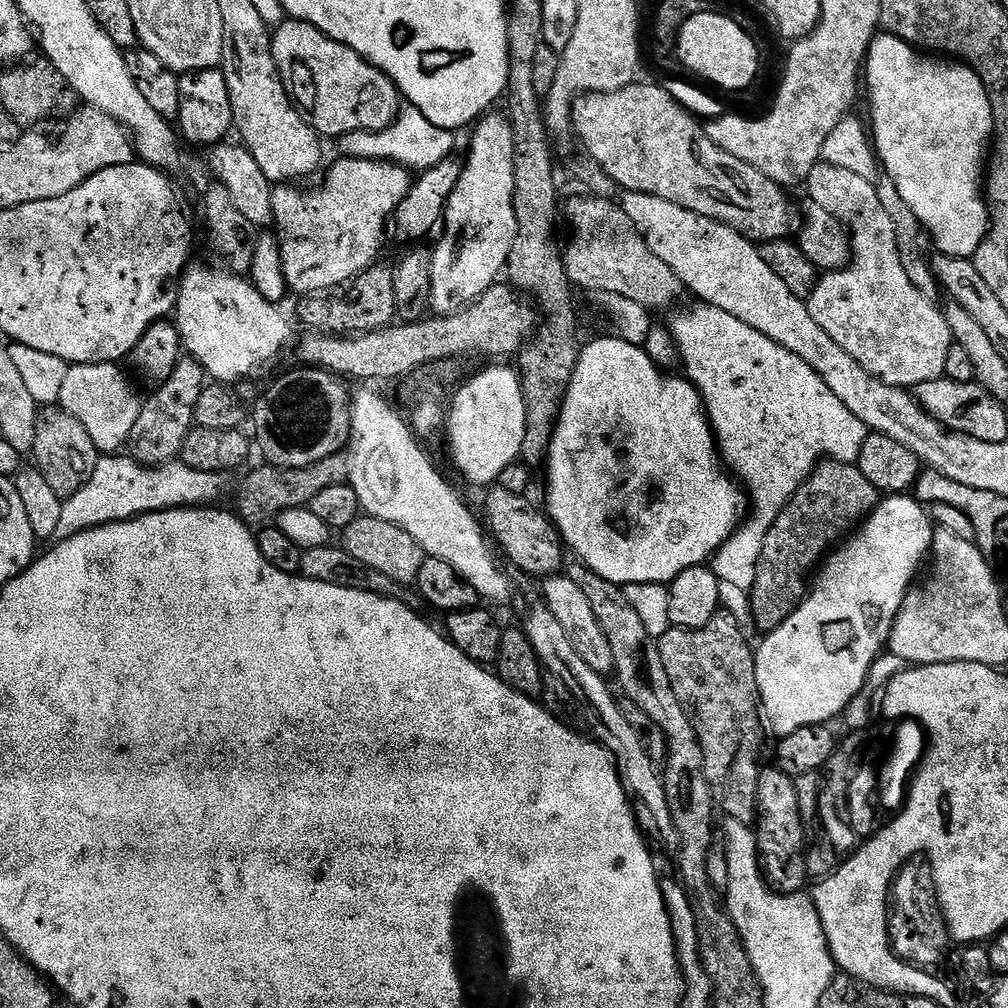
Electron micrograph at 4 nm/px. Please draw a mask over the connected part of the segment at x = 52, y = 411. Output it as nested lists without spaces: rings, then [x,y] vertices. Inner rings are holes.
[[[48,406],[40,412],[40,421],[36,424],[36,441],[31,455],[36,456],[35,467],[50,482],[50,490],[62,498],[73,496],[94,474],[94,466],[101,458],[101,453],[94,446],[94,438],[86,432],[86,426],[74,418],[74,414],[64,411],[59,406]]]

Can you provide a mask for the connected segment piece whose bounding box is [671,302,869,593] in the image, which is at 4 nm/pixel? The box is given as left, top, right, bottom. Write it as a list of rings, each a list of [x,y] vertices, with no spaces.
[[[703,302],[693,305],[685,312],[671,313],[672,340],[680,351],[687,379],[704,400],[704,410],[712,423],[712,435],[716,437],[721,461],[752,495],[752,513],[749,516],[747,513],[732,537],[716,551],[715,573],[720,580],[751,593],[754,578],[758,578],[758,562],[762,558],[766,534],[770,534],[770,526],[774,526],[780,512],[821,460],[855,464],[862,454],[862,442],[866,442],[869,430],[858,418],[854,418],[854,414],[850,414],[850,410],[846,410],[846,406],[842,406],[842,402],[838,402],[834,390],[830,390],[830,386],[826,386],[826,382],[822,382],[819,374],[810,370],[798,354],[790,354],[790,350],[766,338],[766,334],[758,334],[758,330],[746,326],[746,322],[734,318],[734,314],[726,314],[726,310],[718,310],[713,304]]]

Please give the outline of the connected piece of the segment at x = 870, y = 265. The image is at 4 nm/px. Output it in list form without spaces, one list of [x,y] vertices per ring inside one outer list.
[[[818,163],[810,170],[806,181],[806,189],[812,197],[811,203],[822,206],[826,214],[832,214],[847,233],[852,243],[852,259],[850,266],[839,268],[837,272],[823,273],[817,279],[812,293],[806,297],[810,310],[810,318],[873,376],[895,388],[915,389],[922,382],[930,382],[944,375],[946,354],[954,343],[950,334],[950,326],[946,322],[943,311],[933,301],[922,298],[918,289],[910,282],[906,270],[902,270],[902,262],[898,259],[898,245],[894,243],[894,230],[890,226],[890,217],[878,199],[878,190],[873,181],[858,178],[858,174],[850,170],[842,170],[840,166]]]

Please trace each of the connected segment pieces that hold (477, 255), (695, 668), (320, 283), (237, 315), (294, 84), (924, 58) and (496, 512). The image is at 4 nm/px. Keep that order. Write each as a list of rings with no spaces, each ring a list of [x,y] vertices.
[[[507,115],[483,117],[471,129],[472,141],[468,144],[468,160],[463,161],[462,178],[450,194],[450,202],[444,211],[440,241],[431,249],[432,307],[437,316],[450,316],[454,312],[473,304],[485,290],[497,283],[496,276],[505,271],[510,258],[510,246],[514,244],[514,234],[518,228],[514,198],[516,194],[516,135]]]
[[[725,610],[717,612],[714,618],[710,618],[710,622],[706,622],[706,626],[701,628],[674,628],[669,626],[666,634],[658,637],[660,645],[660,653],[662,654],[662,664],[666,666],[666,674],[670,678],[670,682],[674,686],[674,692],[678,694],[678,700],[682,702],[684,711],[687,712],[690,722],[694,726],[694,734],[696,740],[700,743],[702,752],[702,762],[704,763],[704,773],[706,774],[706,782],[710,782],[710,790],[712,796],[716,800],[716,807],[725,817],[736,818],[739,822],[749,825],[755,825],[758,819],[758,778],[762,771],[762,763],[760,764],[760,732],[762,733],[762,705],[760,702],[760,691],[758,690],[758,682],[756,681],[756,653],[753,645],[748,645],[748,640],[744,637],[746,632],[745,625],[740,624],[732,613]]]
[[[340,158],[337,164],[323,173],[324,181],[321,182],[320,188],[316,188],[313,192],[299,192],[296,186],[276,186],[272,190],[272,219],[274,221],[274,235],[280,242],[280,254],[282,256],[282,270],[284,277],[288,283],[289,289],[295,292],[308,292],[304,294],[328,294],[333,290],[339,289],[341,286],[347,285],[356,279],[361,272],[373,267],[377,263],[376,260],[380,256],[380,243],[384,240],[384,227],[389,227],[392,219],[392,213],[396,211],[396,207],[402,202],[402,198],[406,198],[406,194],[412,189],[414,176],[409,169],[404,168],[400,164],[392,164],[389,160],[363,160],[362,158]]]
[[[195,264],[180,278],[180,293],[176,295],[174,309],[174,323],[180,331],[183,351],[193,356],[213,381],[225,386],[258,375],[291,342],[292,328],[287,318],[277,305],[258,294],[251,279]]]
[[[285,18],[271,33],[274,62],[280,71],[288,94],[303,114],[304,119],[321,137],[335,138],[342,134],[377,132],[386,130],[398,118],[402,107],[402,97],[396,83],[382,70],[375,68],[370,61],[362,58],[350,46],[322,34],[314,26],[301,20]]]
[[[881,31],[872,40],[872,45],[868,47],[868,58],[866,61],[866,92],[872,99],[872,124],[870,120],[870,135],[874,141],[876,155],[883,171],[898,186],[898,194],[906,198],[906,206],[914,210],[918,218],[921,229],[925,233],[932,235],[932,240],[937,244],[939,251],[945,256],[962,256],[965,258],[975,257],[978,246],[982,242],[985,233],[988,232],[988,221],[990,219],[990,208],[986,203],[986,192],[982,185],[986,180],[986,157],[990,152],[990,145],[994,139],[992,127],[994,118],[992,117],[992,107],[986,86],[982,78],[974,69],[968,67],[963,62],[953,62],[948,58],[937,58],[932,54],[925,54],[917,50],[913,45],[907,44],[902,38],[891,36],[888,32]]]
[[[499,486],[489,487],[487,492],[488,497],[484,500],[485,517],[483,516],[483,519],[486,521],[487,531],[490,533],[495,547],[499,549],[502,556],[502,551],[504,551],[503,559],[505,561],[508,559],[518,571],[525,572],[528,576],[547,578],[557,575],[565,567],[564,552],[566,553],[566,548],[547,515],[541,509],[539,512],[528,501],[527,495],[519,496],[512,493],[511,490],[502,490]]]

